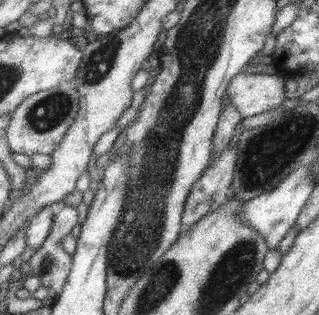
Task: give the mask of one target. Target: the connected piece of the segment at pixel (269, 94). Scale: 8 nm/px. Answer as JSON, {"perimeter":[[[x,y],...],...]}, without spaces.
{"perimeter":[[[242,71],[230,79],[225,94],[240,118],[248,118],[278,108],[285,99],[284,82],[280,76],[264,74],[262,71]]]}

